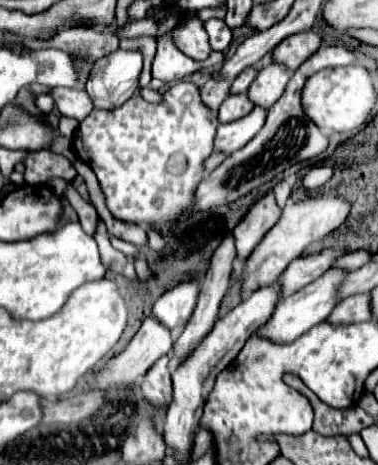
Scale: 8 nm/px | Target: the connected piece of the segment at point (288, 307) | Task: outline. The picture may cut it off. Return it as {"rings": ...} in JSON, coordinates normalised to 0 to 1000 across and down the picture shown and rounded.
{"rings":[[[886,578],[865,583],[860,591],[849,591],[828,609],[817,609],[812,617],[802,617],[796,626],[786,626],[780,634],[770,634],[754,647],[733,652],[717,686],[675,720],[690,725],[690,729],[706,729],[706,733],[722,733],[722,738],[749,738],[749,742],[754,738],[775,738],[807,712],[817,712],[823,703],[844,699],[849,690],[860,690],[870,682],[870,673],[892,656],[886,626],[892,626],[897,609],[907,604],[907,596],[913,596],[913,583],[886,583]]]}

